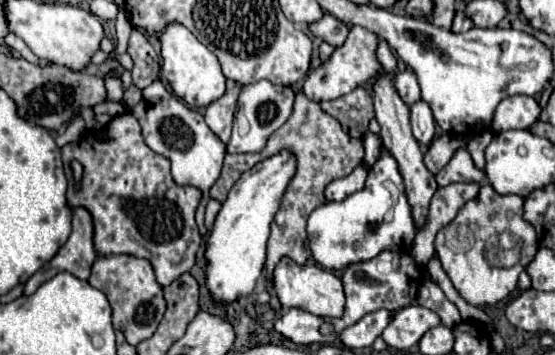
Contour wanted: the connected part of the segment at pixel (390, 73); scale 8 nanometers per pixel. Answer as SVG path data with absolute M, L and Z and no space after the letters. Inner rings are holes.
M378 40L378 46L376 46L376 60L380 62L382 70L380 74L376 76L376 82L372 86L374 94L374 110L376 110L376 120L382 128L380 136L382 136L382 144L392 152L392 156L396 156L396 162L400 164L400 172L404 176L404 184L406 184L406 194L408 194L408 200L410 200L410 206L412 206L412 214L414 214L414 220L418 226L424 224L424 216L428 212L428 204L438 188L436 180L434 180L434 174L428 172L428 168L424 166L424 154L422 154L422 148L418 144L418 140L414 138L412 130L410 130L410 122L408 122L408 116L410 116L410 108L404 104L404 100L400 98L400 94L396 92L394 88L394 78L396 78L396 56L394 52L390 50L388 42L386 40Z

